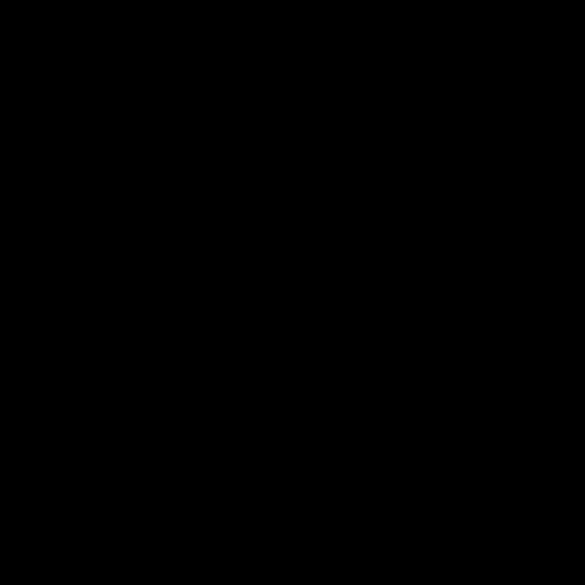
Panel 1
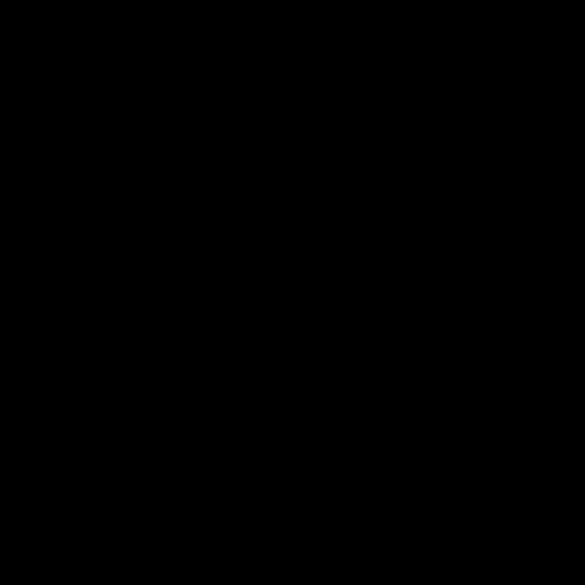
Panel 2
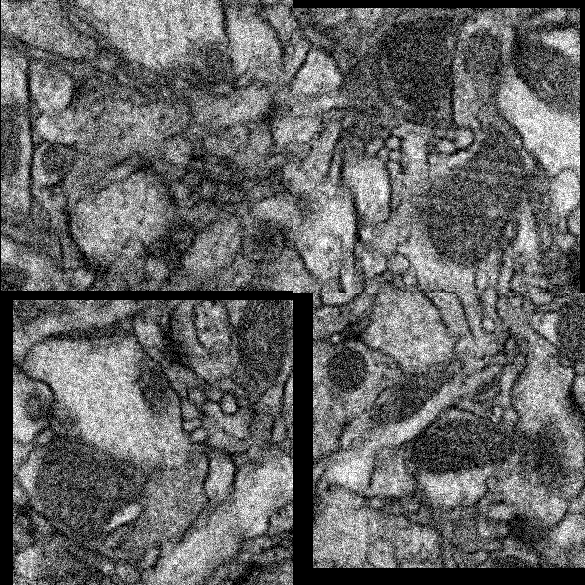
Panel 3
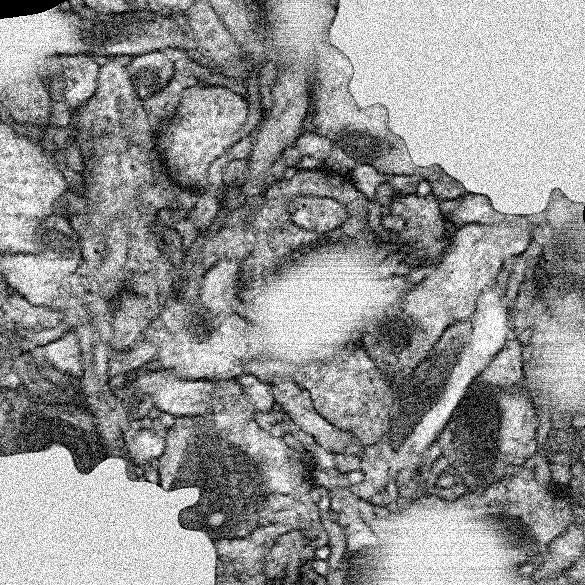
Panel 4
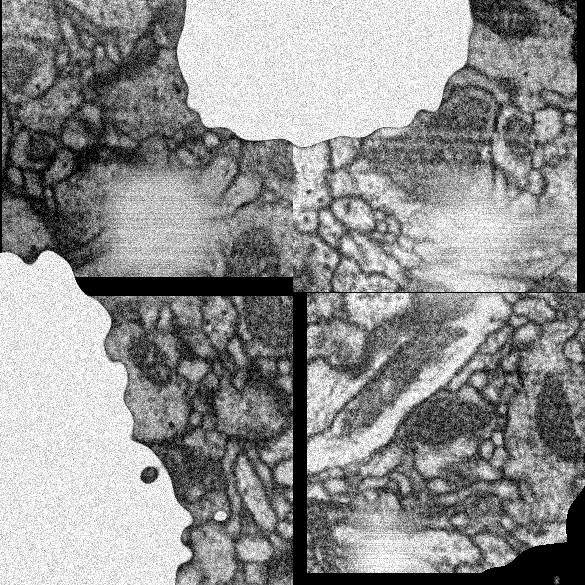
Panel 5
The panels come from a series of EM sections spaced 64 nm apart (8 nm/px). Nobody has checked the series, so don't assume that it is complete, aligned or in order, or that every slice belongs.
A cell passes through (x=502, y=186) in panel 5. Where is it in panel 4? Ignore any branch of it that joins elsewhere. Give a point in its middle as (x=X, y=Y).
(x=262, y=534)

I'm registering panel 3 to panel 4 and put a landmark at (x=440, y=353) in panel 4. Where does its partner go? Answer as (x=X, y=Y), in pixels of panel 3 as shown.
(x=369, y=416)

